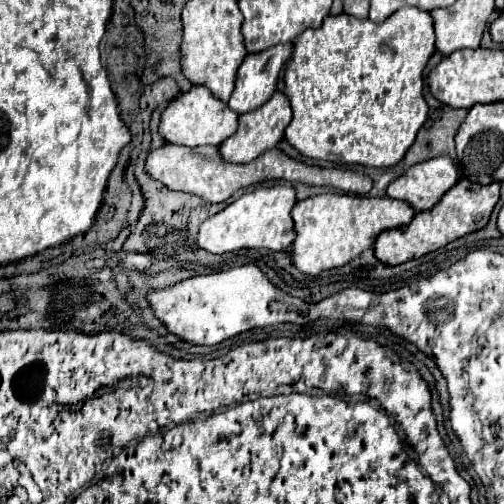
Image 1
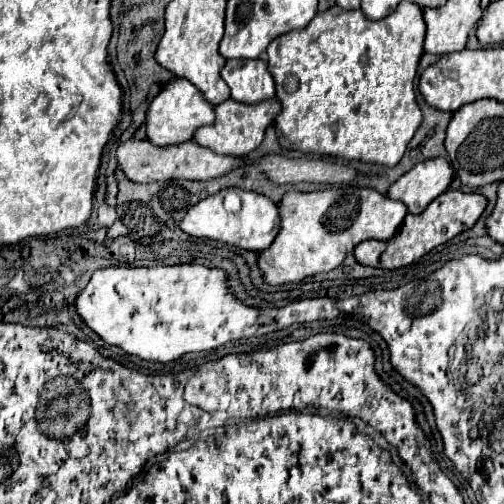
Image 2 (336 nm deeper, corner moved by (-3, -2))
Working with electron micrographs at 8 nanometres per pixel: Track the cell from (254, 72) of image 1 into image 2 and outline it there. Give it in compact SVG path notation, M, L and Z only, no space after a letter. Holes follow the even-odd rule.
M229 59L221 71L223 81L231 89L231 99L241 103L259 103L275 97L275 83L265 59Z

